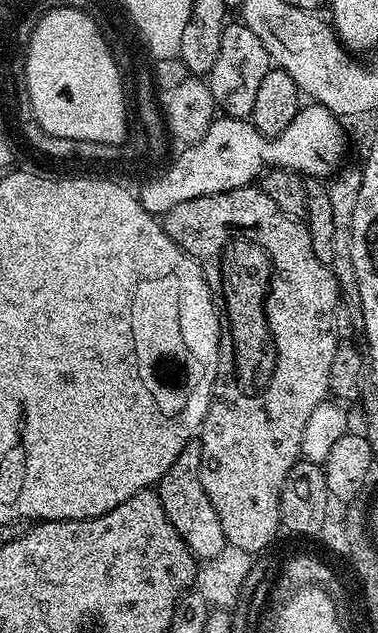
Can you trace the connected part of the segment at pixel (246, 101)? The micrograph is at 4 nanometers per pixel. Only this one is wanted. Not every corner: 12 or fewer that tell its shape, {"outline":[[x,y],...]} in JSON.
{"outline":[[248,26],[223,27],[209,73],[228,118],[250,119],[272,65]]}

